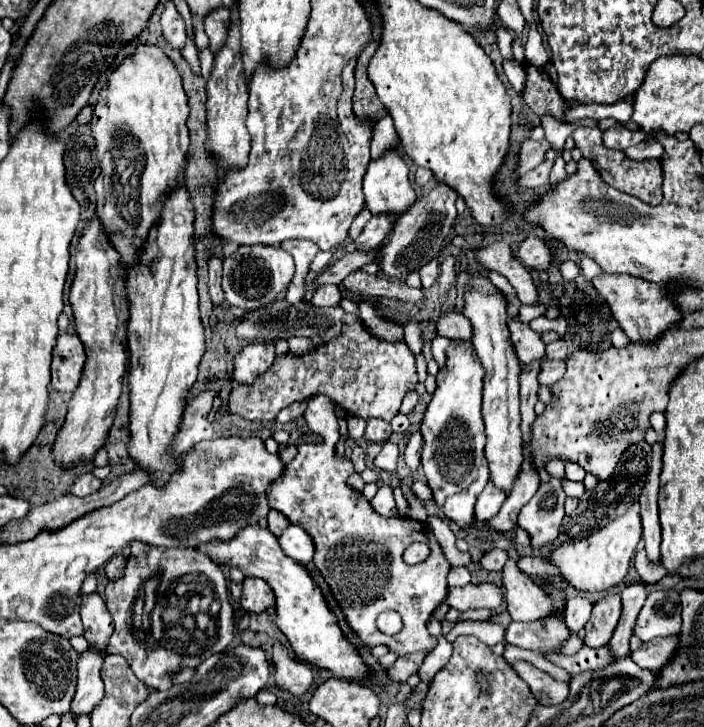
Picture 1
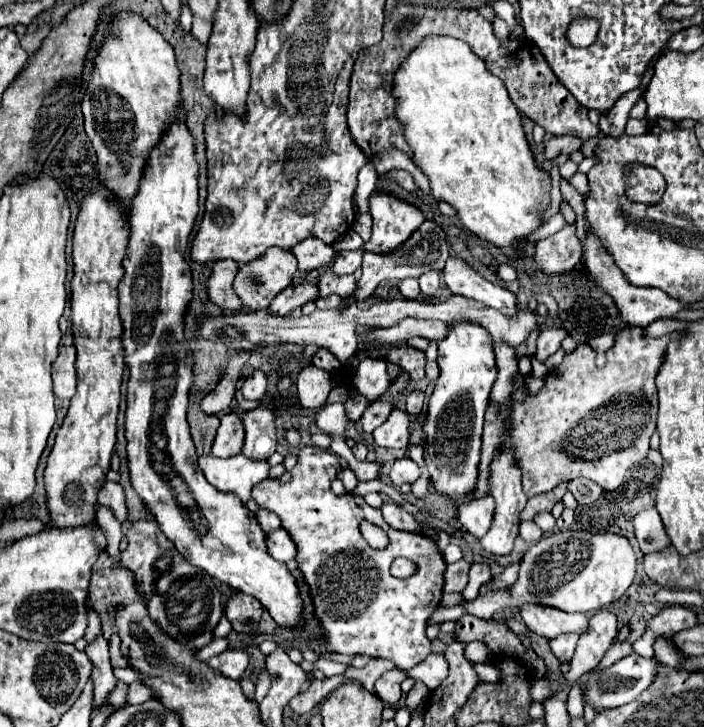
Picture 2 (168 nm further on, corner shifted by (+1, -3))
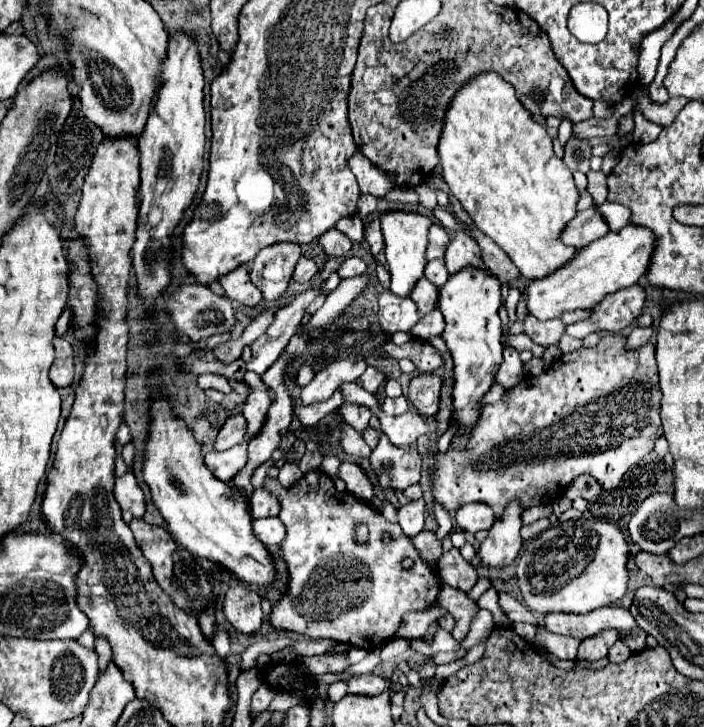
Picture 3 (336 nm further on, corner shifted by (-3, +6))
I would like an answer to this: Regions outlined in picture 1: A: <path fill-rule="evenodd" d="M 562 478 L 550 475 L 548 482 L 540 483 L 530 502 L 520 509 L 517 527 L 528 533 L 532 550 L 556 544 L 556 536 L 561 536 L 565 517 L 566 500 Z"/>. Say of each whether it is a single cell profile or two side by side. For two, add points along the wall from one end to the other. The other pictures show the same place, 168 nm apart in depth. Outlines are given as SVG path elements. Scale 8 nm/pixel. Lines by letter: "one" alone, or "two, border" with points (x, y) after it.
A: one

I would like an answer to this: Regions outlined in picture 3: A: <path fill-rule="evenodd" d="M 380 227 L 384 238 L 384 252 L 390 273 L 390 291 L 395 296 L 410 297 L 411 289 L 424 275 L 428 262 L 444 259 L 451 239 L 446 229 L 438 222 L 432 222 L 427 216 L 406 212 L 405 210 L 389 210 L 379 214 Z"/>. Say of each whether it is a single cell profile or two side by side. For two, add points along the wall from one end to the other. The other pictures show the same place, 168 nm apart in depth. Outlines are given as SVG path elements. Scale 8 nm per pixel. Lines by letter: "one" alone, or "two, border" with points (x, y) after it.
A: two, border (433, 222), (427, 231), (427, 243), (424, 251), (424, 256), (428, 261)

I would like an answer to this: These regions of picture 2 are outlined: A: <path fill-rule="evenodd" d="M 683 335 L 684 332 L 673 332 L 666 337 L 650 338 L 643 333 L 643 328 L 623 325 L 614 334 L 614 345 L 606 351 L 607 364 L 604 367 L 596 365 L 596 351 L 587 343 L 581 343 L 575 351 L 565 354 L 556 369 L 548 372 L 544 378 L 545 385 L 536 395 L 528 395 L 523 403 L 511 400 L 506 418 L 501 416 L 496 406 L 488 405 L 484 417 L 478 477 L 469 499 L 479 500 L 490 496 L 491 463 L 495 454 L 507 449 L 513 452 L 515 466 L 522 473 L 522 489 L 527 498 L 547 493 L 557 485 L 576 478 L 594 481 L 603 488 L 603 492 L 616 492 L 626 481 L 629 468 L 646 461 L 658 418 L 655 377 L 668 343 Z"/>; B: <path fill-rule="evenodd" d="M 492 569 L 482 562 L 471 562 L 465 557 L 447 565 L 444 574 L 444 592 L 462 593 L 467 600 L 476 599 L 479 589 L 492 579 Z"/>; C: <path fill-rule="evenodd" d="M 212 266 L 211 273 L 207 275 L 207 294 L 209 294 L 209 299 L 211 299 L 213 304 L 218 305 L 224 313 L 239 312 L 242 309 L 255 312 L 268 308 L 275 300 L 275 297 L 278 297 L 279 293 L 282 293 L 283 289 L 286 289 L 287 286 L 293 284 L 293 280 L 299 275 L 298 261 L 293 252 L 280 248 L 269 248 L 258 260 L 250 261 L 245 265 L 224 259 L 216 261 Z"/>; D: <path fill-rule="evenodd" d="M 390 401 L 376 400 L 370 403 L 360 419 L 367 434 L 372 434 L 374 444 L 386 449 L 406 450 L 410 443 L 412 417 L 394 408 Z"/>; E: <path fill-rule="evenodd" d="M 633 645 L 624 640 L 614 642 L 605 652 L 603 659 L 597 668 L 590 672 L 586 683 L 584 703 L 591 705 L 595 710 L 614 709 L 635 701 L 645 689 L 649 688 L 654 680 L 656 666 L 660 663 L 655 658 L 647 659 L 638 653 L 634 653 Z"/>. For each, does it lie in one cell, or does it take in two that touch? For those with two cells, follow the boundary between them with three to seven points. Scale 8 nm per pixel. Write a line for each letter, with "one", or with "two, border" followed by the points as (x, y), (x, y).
A: one
B: two, border (472, 563), (469, 567), (467, 581), (462, 588), (462, 592)
C: two, border (238, 264), (238, 270), (232, 286), (242, 301), (244, 308)
D: two, border (394, 408), (383, 422), (372, 433)
E: two, border (633, 652), (623, 656), (606, 668), (595, 670)

